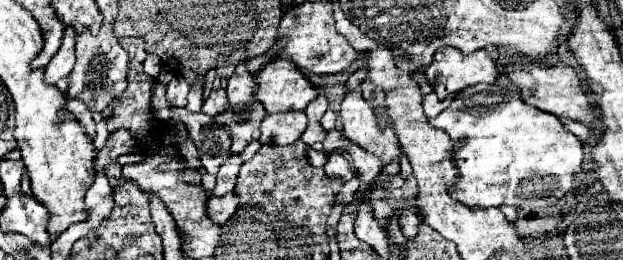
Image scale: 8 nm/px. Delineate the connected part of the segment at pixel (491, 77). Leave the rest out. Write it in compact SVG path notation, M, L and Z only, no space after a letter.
M454 48L438 50L436 62L432 62L424 72L428 84L434 88L440 100L476 82L494 84L498 74L500 72L496 68L496 62L486 50L462 54Z

